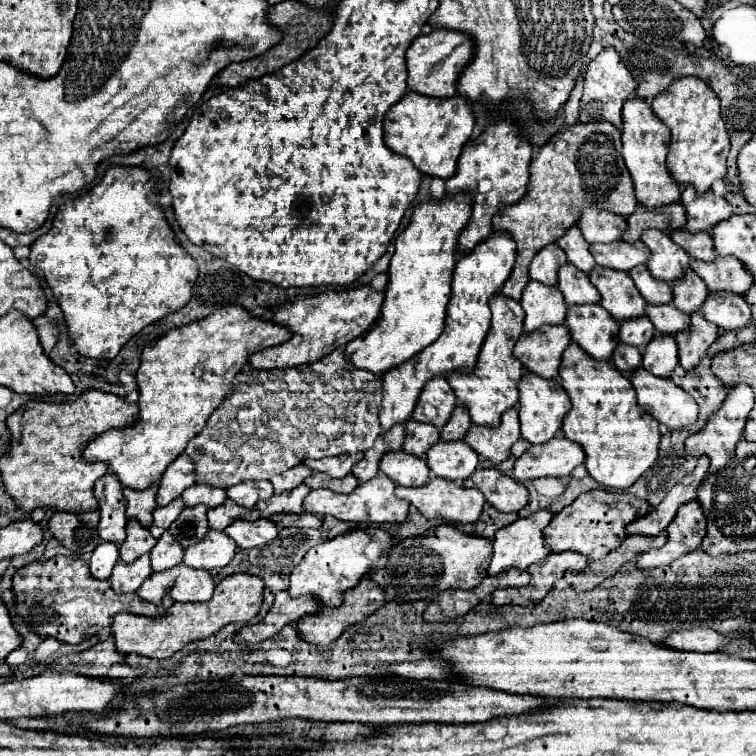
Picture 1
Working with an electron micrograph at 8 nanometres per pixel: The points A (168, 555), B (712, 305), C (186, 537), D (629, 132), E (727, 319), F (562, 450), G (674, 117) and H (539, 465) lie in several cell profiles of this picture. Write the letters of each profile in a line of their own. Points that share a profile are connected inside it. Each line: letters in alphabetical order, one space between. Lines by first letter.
A
B E
C
D
F H
G

